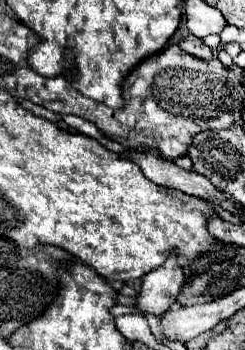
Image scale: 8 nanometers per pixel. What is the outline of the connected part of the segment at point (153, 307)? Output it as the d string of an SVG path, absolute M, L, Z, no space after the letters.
M169 256L163 262L163 266L143 276L141 290L135 298L137 300L135 308L143 314L145 312L153 316L165 314L173 306L183 280L185 276L183 276L183 270L177 266L175 256Z

